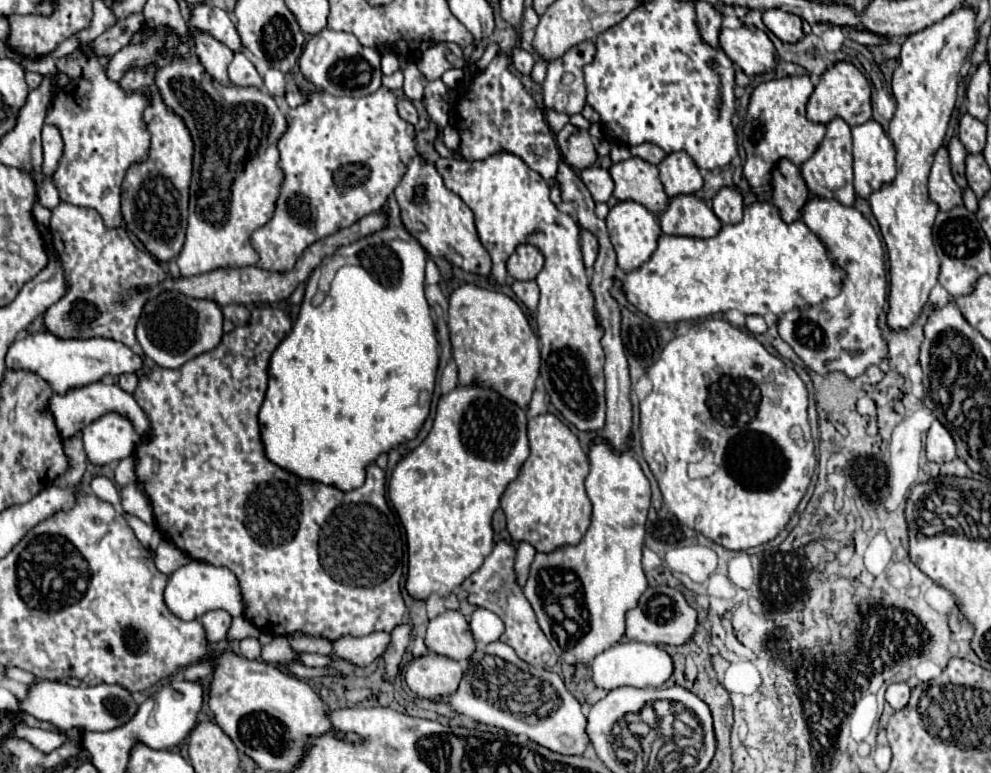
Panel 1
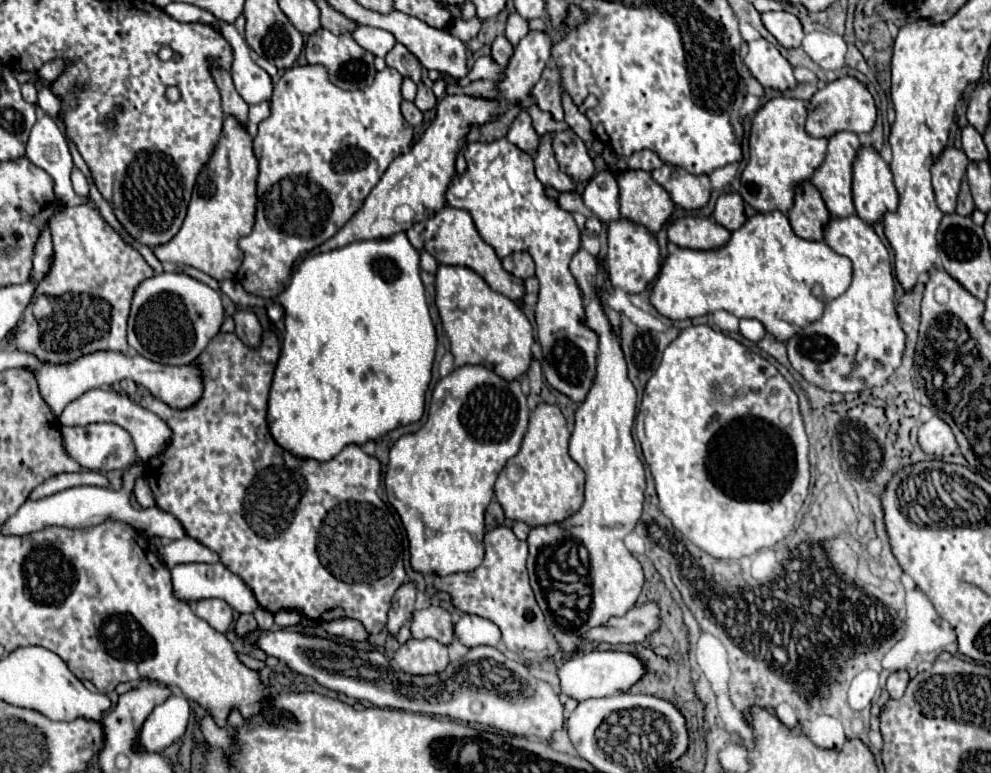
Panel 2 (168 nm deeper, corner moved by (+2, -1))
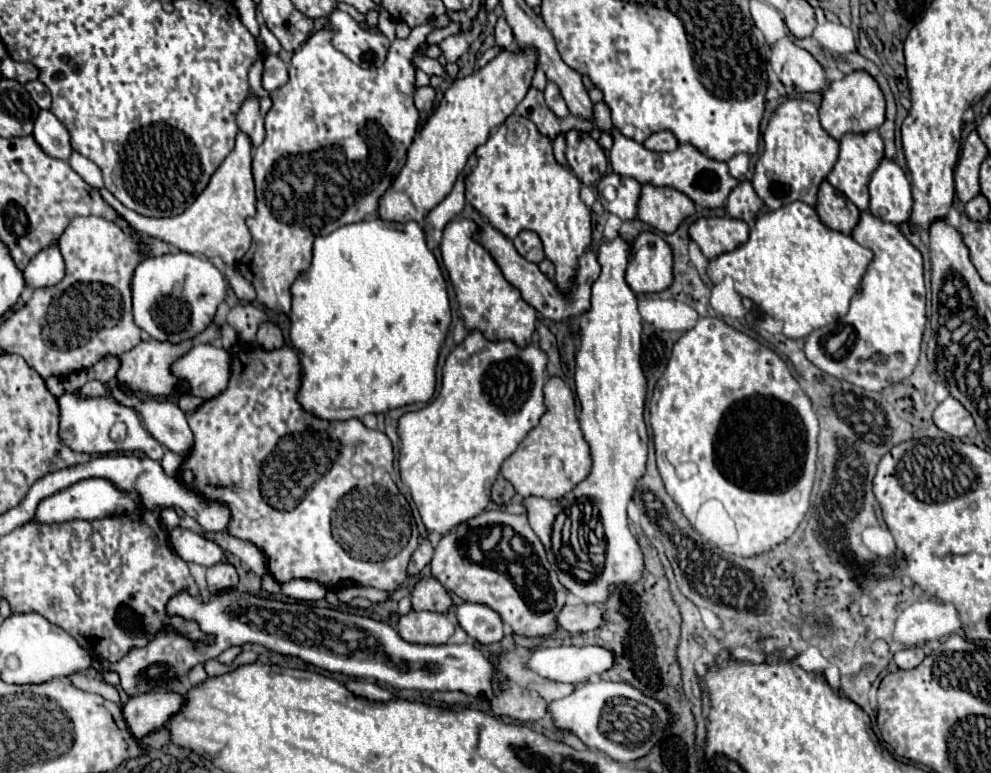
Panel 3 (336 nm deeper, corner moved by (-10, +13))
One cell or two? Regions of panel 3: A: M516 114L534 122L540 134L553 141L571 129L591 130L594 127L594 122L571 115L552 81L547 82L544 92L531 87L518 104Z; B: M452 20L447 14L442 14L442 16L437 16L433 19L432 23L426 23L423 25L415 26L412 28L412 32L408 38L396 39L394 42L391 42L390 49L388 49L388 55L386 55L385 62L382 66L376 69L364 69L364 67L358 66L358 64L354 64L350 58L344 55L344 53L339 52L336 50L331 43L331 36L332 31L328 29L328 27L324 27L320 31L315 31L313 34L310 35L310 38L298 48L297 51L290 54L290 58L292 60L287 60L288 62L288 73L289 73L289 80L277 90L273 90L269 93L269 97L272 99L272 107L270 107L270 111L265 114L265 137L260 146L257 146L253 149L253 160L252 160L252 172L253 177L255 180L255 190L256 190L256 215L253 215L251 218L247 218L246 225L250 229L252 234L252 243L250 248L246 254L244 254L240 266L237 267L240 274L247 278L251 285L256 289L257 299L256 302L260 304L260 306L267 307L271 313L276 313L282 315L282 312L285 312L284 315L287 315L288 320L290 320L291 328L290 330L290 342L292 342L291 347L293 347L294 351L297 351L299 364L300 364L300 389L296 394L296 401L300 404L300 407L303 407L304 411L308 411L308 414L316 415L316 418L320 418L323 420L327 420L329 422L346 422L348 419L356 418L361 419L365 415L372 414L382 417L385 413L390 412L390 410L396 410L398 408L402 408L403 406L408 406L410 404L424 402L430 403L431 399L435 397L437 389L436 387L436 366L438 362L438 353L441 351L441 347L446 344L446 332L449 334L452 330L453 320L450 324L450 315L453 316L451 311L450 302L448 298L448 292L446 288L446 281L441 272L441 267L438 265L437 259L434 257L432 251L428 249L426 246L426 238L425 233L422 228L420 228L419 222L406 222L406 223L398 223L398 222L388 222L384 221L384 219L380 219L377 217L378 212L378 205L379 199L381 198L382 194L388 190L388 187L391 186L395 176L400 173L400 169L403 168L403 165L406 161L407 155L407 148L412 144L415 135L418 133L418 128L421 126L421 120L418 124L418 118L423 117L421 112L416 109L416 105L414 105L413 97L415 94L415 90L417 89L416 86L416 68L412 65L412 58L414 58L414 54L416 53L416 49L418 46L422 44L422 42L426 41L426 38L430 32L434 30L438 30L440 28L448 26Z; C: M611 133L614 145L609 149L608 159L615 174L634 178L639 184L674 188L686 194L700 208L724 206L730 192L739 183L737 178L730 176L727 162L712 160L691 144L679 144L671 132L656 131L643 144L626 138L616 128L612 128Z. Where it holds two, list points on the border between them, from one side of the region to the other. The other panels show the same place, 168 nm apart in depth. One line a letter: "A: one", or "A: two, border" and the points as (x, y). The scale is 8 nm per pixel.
A: two, border (543, 92), (545, 104), (557, 117), (570, 115)
B: two, border (376, 217), (341, 225), (312, 242), (311, 261), (290, 286), (290, 311), (287, 315)
C: two, border (643, 144), (647, 149), (654, 151), (670, 151), (679, 144)

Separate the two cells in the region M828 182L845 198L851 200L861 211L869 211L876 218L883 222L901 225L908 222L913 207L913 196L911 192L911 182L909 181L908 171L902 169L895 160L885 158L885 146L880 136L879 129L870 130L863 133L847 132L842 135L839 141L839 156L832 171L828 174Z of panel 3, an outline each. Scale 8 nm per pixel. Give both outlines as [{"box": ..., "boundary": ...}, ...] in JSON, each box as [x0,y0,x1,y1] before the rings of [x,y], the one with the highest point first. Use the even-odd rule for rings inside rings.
[{"box":[828,129,885,211],"boundary":[[[879,129],[863,133],[847,132],[839,141],[839,156],[832,171],[828,174],[828,182],[845,198],[851,200],[861,211],[869,211],[868,183],[870,175],[876,170],[882,158],[885,157],[885,146],[880,136]]]},{"box":[868,158,913,225],"boundary":[[[882,158],[876,170],[870,175],[868,183],[869,212],[883,222],[901,225],[908,222],[913,207],[913,196],[908,171],[902,169],[895,160]]]}]

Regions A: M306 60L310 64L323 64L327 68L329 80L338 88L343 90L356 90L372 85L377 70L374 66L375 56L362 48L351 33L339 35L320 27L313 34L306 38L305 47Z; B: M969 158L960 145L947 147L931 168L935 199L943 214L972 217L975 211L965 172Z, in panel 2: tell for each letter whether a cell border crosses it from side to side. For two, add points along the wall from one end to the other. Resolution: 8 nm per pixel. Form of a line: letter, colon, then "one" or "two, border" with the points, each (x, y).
A: one
B: two, border (964, 179), (960, 182), (955, 212)

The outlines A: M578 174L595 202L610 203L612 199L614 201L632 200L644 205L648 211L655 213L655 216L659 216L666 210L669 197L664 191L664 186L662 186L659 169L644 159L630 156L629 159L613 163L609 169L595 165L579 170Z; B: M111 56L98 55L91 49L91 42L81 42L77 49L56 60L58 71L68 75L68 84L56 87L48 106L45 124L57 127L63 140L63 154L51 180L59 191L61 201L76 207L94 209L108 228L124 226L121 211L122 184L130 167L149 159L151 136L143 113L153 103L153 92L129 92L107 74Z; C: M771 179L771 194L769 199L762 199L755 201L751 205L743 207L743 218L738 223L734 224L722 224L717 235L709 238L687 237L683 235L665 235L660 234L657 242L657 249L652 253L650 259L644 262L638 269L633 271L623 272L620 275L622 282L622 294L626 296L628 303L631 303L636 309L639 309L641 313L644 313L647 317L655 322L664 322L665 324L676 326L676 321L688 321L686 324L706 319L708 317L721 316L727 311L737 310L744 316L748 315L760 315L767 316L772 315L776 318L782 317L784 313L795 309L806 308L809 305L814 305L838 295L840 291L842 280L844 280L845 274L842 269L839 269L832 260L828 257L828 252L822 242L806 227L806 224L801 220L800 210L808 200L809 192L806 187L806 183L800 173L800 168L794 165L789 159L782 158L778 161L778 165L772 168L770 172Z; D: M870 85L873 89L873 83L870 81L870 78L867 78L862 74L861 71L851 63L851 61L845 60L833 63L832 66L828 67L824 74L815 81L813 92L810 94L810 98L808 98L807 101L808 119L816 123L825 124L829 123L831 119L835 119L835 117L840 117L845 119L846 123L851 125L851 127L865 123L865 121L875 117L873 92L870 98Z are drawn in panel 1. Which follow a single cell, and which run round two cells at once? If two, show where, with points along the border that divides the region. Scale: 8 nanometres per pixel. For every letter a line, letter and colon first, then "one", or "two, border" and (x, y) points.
A: two, border (607, 169), (613, 183), (612, 198)
B: one
C: two, border (768, 199), (786, 222), (800, 220)
D: one

